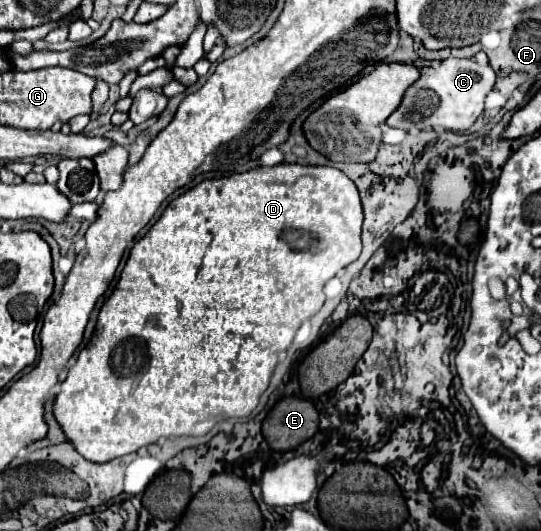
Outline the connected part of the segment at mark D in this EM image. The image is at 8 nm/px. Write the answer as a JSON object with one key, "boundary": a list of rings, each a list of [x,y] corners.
{"boundary":[[[260,166],[226,178],[206,178],[198,186],[182,192],[176,200],[168,204],[168,208],[150,228],[150,232],[130,250],[130,258],[122,270],[118,288],[100,310],[98,326],[90,344],[78,354],[78,362],[68,370],[68,376],[62,382],[62,390],[56,396],[54,416],[60,422],[68,440],[74,444],[74,448],[92,462],[108,462],[118,456],[136,452],[138,448],[152,444],[162,436],[204,436],[220,420],[248,416],[270,384],[270,376],[278,364],[278,354],[292,344],[292,338],[300,324],[312,318],[322,308],[322,290],[326,282],[334,278],[338,270],[346,268],[360,256],[362,222],[364,212],[356,184],[350,182],[344,172],[332,166]]]}

